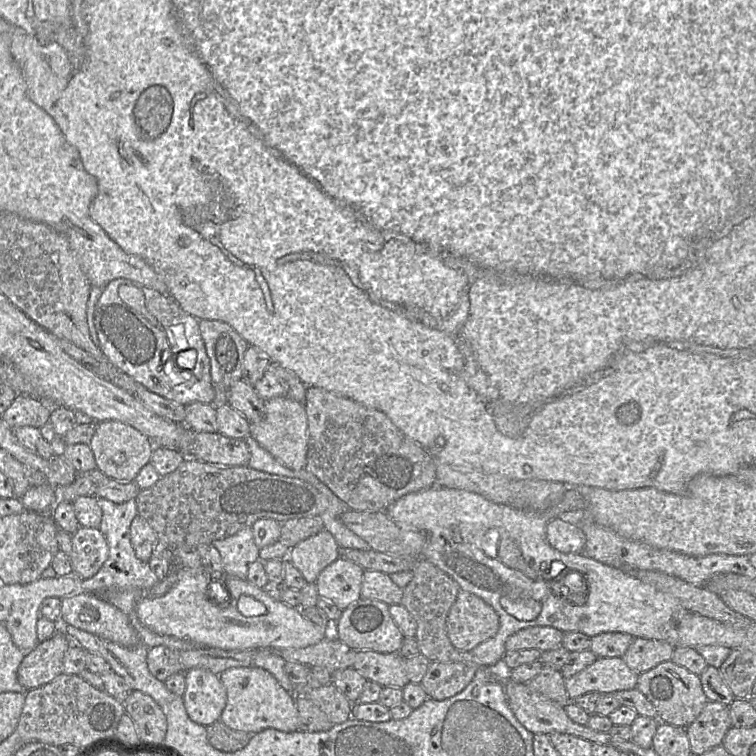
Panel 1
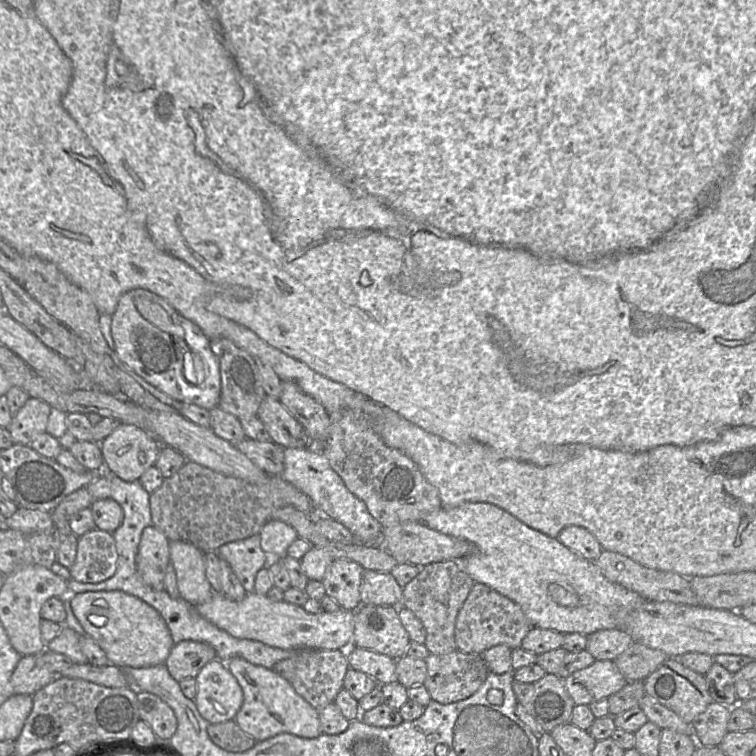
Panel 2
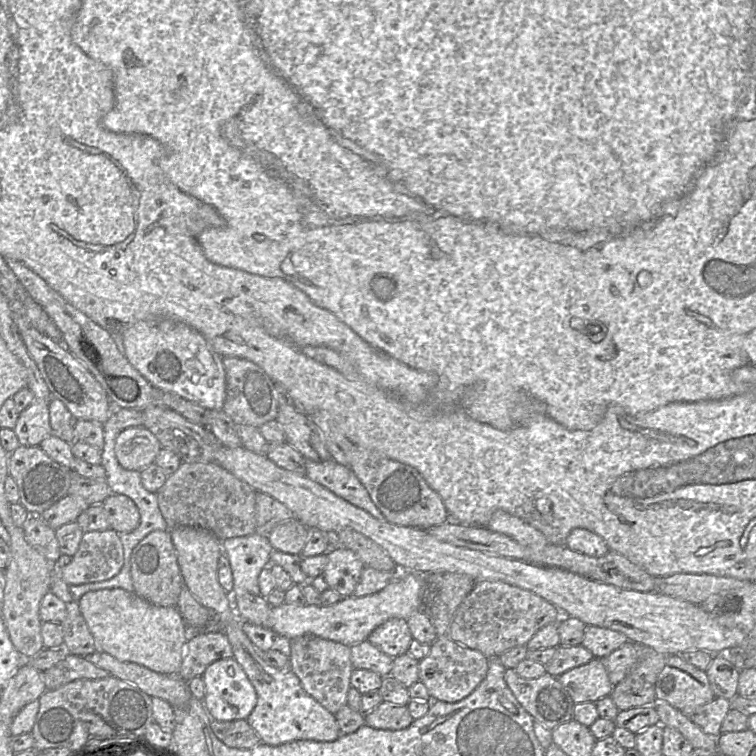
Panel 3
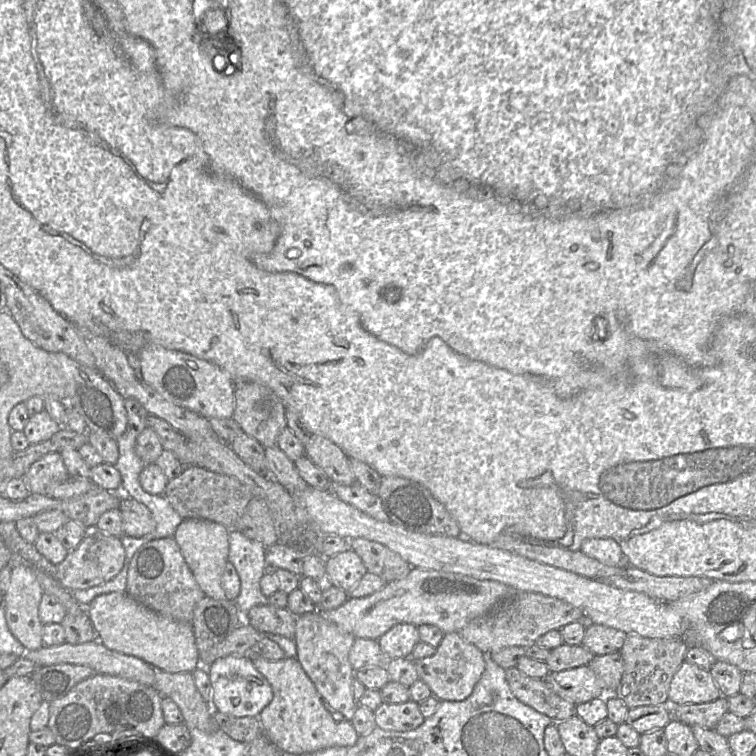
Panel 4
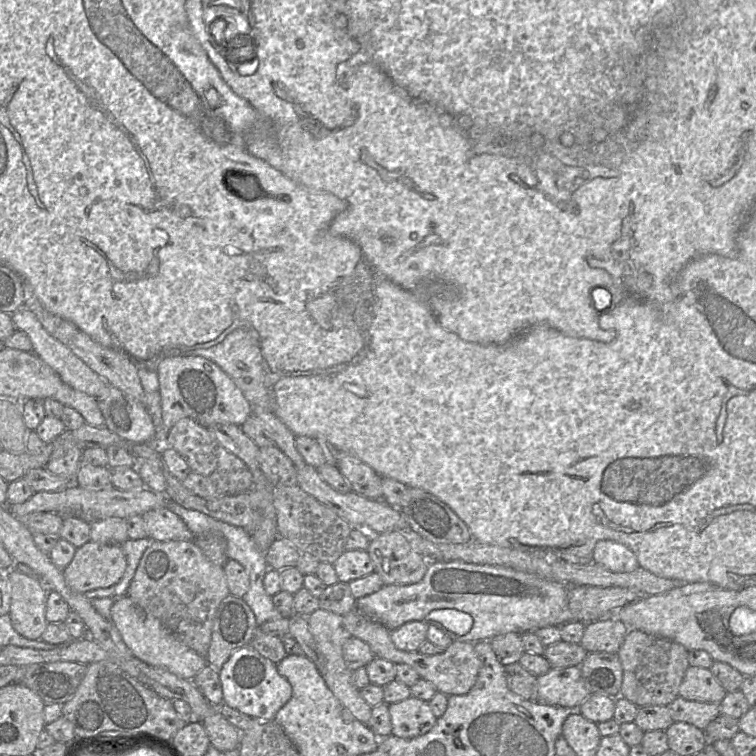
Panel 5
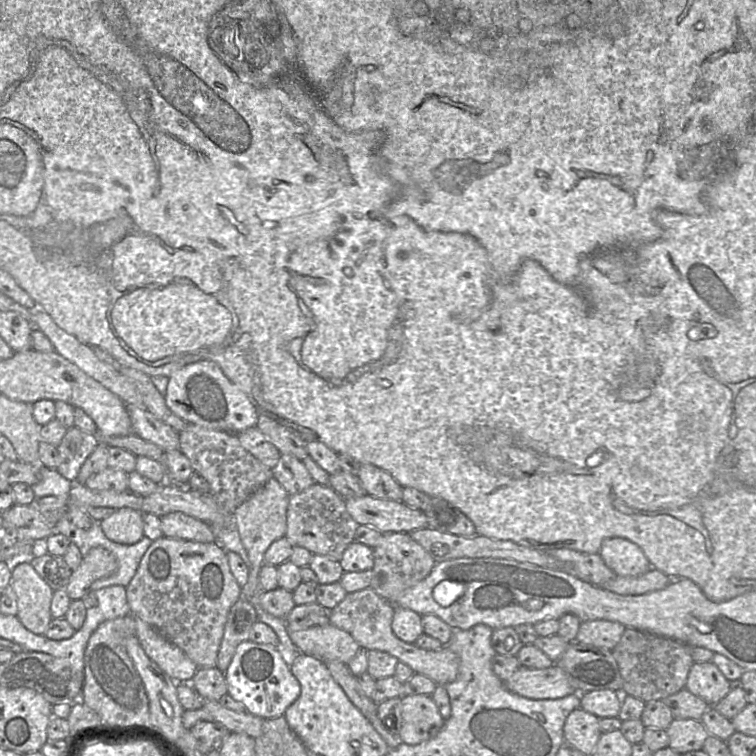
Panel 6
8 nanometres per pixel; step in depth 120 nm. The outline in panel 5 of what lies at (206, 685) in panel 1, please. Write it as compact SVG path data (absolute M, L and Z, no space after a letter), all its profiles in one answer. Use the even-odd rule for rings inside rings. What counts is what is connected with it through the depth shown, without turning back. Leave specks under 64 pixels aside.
M250 645L234 651L219 670L223 703L258 721L274 720L276 713L290 700L292 687L279 675L276 664L262 657Z

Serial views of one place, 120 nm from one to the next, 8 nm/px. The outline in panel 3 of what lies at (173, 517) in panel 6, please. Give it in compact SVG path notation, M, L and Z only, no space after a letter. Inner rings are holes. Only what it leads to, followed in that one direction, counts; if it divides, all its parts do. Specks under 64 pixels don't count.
M111 493L102 503L110 528L118 533L134 531L140 523L136 504L127 496Z

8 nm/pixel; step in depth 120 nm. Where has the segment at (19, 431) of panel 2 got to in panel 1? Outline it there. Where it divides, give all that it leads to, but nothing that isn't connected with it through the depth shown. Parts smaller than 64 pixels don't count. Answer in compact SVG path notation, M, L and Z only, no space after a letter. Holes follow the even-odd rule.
M16 395L10 407L2 414L2 419L12 429L31 426L40 429L50 416L51 408L38 399L27 395Z

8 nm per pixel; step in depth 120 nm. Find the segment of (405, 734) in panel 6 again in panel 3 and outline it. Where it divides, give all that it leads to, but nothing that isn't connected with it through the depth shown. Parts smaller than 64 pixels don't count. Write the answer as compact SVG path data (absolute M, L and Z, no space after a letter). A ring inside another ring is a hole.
M381 702L375 709L365 714L365 723L375 729L402 730L414 721L407 705Z

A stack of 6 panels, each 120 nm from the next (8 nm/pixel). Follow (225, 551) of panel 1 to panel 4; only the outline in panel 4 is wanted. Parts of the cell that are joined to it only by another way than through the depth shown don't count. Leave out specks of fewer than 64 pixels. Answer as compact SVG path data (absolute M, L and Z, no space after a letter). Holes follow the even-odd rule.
M230 529L228 561L234 565L240 578L240 593L234 603L245 621L251 608L269 604L268 597L260 588L262 576L270 569L266 563L265 551L266 547L262 543L249 539L237 529Z

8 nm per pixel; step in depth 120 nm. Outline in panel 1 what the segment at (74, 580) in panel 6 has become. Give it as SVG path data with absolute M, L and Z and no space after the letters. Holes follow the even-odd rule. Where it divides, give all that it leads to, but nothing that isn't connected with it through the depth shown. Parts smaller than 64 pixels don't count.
M80 527L73 535L72 573L82 580L99 572L109 557L109 545L99 528Z

